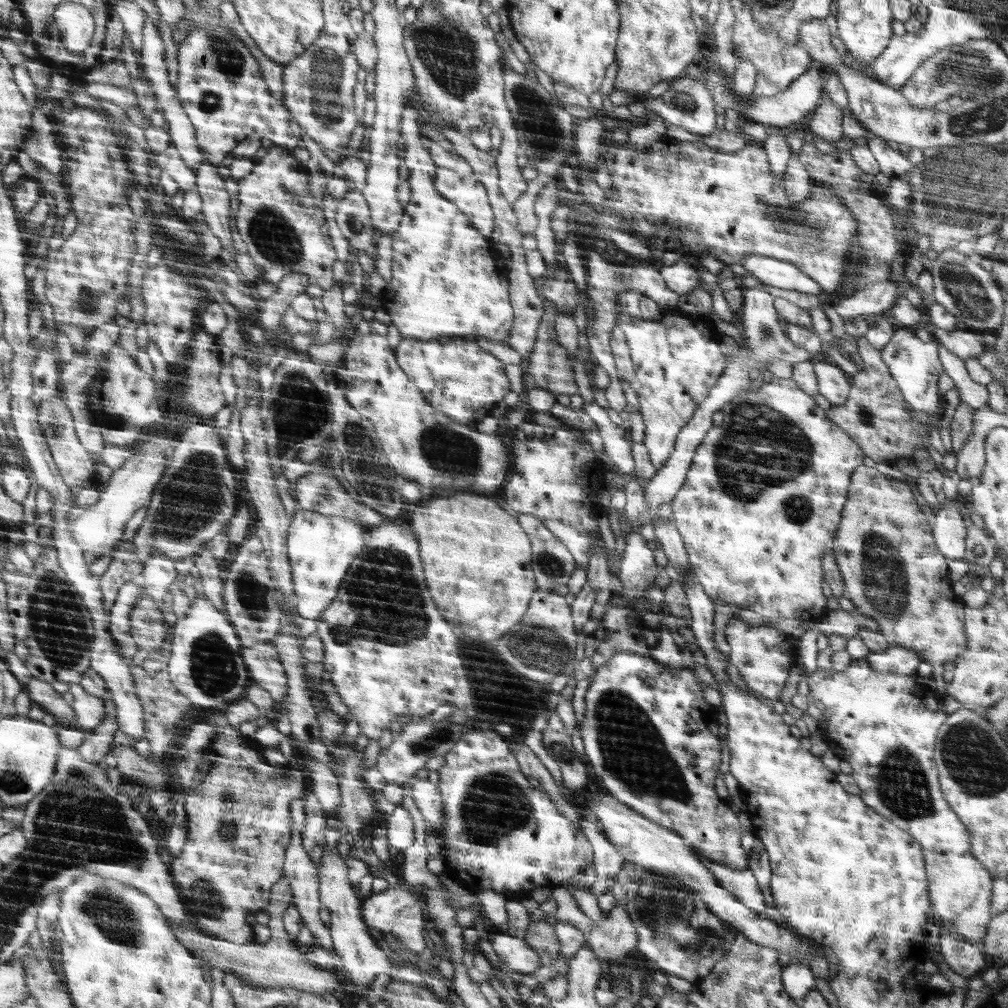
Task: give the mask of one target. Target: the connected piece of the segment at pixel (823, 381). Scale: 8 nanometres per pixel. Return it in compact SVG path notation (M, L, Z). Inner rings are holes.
M813 362L814 371L817 378L818 393L826 400L830 401L830 405L840 406L846 402L848 390L850 390L850 382L844 376L844 372L840 372L840 367L832 366L832 363Z

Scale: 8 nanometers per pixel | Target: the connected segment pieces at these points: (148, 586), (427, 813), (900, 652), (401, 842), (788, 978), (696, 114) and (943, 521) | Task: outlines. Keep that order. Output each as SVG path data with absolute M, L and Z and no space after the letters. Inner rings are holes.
M153 552L153 555L143 562L140 578L144 583L145 591L150 594L157 604L162 608L162 596L169 591L172 580L176 578L174 562L161 552Z
M415 778L408 789L411 793L416 808L419 808L428 831L437 830L443 825L443 798L437 785L429 780Z
M890 643L882 652L871 652L866 661L870 662L873 670L881 674L912 674L920 664L920 652L900 643Z
M401 804L389 816L385 817L387 841L390 848L404 851L414 842L412 817Z
M791 962L782 970L782 982L784 982L784 991L794 1003L805 1006L805 997L815 986L816 978L808 964Z
M690 75L678 77L671 81L670 87L662 95L655 99L643 100L643 103L647 110L656 112L661 119L667 120L674 126L682 126L684 130L688 130L692 134L704 136L712 134L716 129L715 102L710 89L702 79L696 80Z
M946 502L933 513L934 540L937 540L938 548L945 553L948 560L964 559L967 551L967 526L959 510L959 502Z

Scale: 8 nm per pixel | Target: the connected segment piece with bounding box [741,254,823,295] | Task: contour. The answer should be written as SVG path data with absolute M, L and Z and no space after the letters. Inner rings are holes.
M749 254L741 260L741 264L764 285L797 290L804 294L823 293L821 286L815 280L791 262L759 254Z

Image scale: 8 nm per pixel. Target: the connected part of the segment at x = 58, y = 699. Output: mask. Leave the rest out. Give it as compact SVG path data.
M32 675L31 680L26 685L26 690L36 703L47 707L49 712L55 715L58 720L63 722L77 720L78 715L74 705L68 704L62 693L57 692L56 688L50 685L50 682Z

